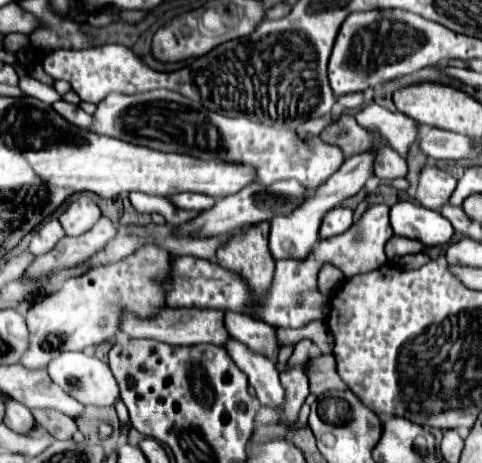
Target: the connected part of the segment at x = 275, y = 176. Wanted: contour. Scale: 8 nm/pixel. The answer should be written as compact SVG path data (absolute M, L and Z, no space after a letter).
M153 89L135 95L107 95L97 105L95 125L89 131L105 133L163 153L183 153L203 161L219 159L225 163L249 165L255 171L255 181L263 187L281 179L297 179L305 189L315 189L343 163L341 149L337 145L323 143L317 135L311 139L295 131L249 121L247 117L231 119L205 107L201 109L201 103L167 89Z

